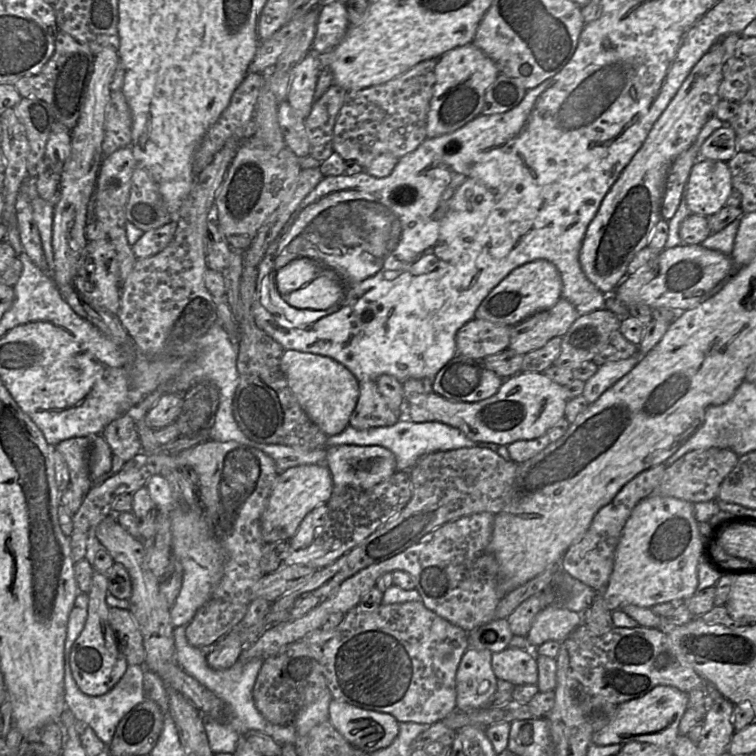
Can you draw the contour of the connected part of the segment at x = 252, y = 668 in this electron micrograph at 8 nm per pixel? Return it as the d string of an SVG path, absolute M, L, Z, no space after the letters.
M187 625L176 627L173 632L176 663L191 677L221 699L227 710L227 718L223 721L203 717L209 746L216 753L235 753L239 739L248 731L257 730L273 738L278 743L294 742L293 724L288 726L275 725L268 722L257 710L252 691L263 664L263 659L254 658L249 661L239 659L229 668L215 670L206 660L203 647L191 646L186 638Z

